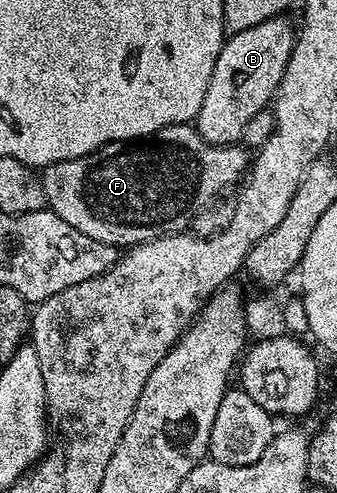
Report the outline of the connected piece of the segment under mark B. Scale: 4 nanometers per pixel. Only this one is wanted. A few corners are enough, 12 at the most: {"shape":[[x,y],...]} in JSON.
{"shape":[[287,17],[229,33],[196,131],[244,137],[276,97],[296,42]]}

